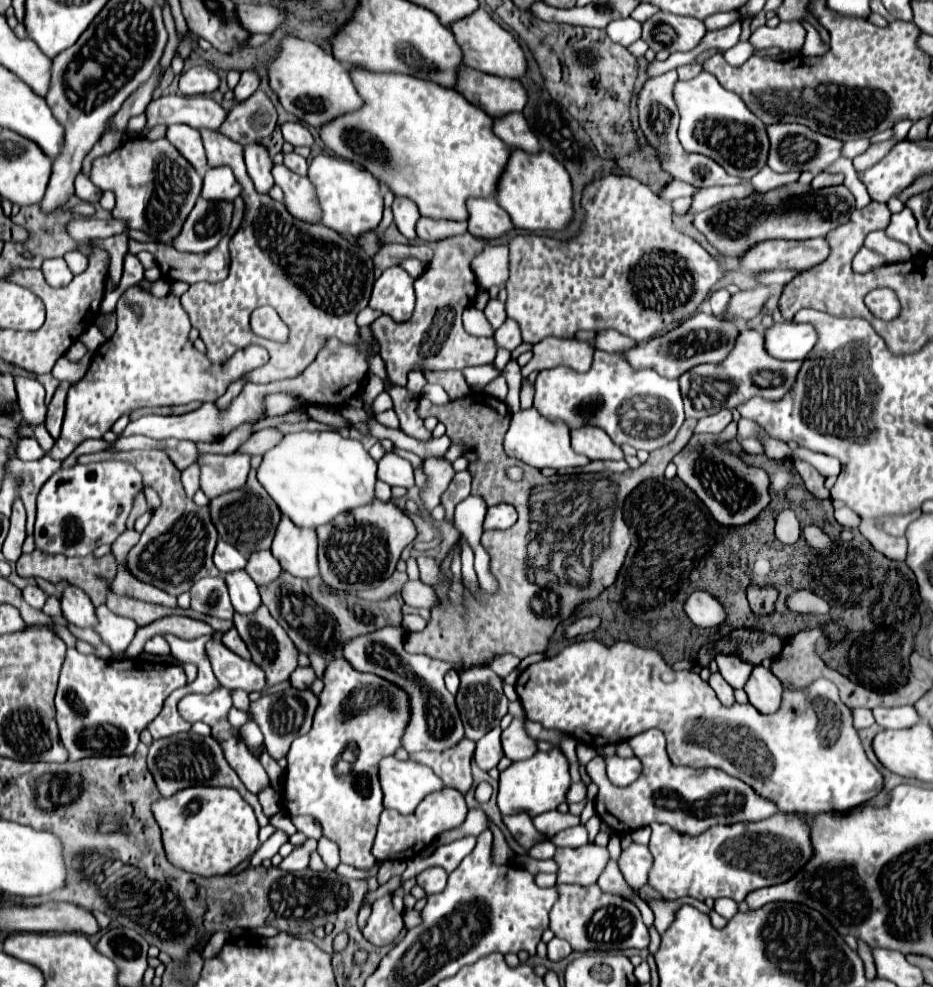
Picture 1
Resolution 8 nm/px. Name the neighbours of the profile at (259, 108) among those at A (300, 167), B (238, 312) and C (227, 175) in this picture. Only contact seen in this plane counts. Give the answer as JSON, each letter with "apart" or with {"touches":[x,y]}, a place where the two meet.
{"A":"apart","B":{"touches":[231,138]},"C":"apart"}

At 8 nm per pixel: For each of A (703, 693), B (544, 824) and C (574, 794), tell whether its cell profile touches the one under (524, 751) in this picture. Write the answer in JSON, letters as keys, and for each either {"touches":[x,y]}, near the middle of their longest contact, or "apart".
{"A":{"touches":[522,707]},"B":"apart","C":"apart"}

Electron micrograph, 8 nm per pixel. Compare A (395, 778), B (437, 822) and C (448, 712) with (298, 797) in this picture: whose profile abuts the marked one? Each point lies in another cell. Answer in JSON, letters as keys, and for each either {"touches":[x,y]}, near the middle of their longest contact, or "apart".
{"A":{"touches":[379,779]},"B":{"touches":[375,836]},"C":{"touches":[391,681]}}

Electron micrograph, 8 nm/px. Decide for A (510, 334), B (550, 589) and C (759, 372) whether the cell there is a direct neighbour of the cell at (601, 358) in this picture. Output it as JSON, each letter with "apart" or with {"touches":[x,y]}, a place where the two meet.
{"A":"apart","B":{"touches":[671,440]},"C":{"touches":[682,398]}}

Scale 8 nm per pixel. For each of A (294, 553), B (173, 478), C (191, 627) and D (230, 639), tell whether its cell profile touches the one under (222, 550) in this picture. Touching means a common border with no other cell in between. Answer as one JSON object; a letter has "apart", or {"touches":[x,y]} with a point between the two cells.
{"A":"apart","B":{"touches":[213,560]},"C":"apart","D":"apart"}

